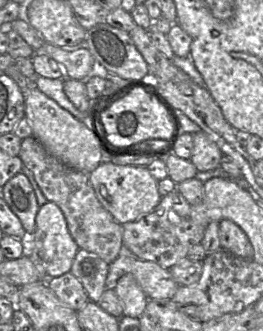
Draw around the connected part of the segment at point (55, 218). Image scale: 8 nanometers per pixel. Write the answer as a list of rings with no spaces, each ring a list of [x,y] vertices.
[[[53,202],[42,205],[36,215],[36,229],[29,235],[28,254],[32,262],[41,271],[43,278],[54,278],[71,271],[75,256],[80,249],[71,236],[61,209]]]

